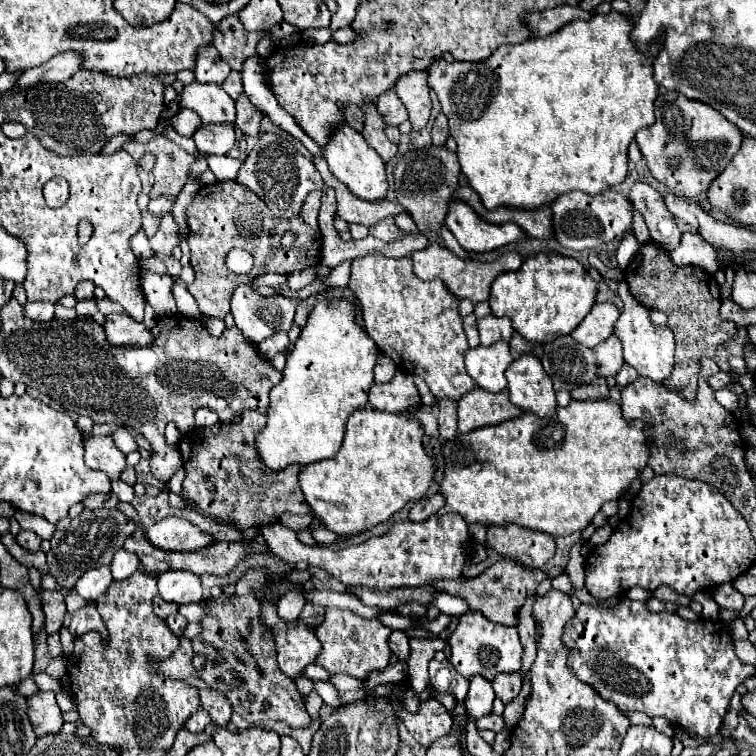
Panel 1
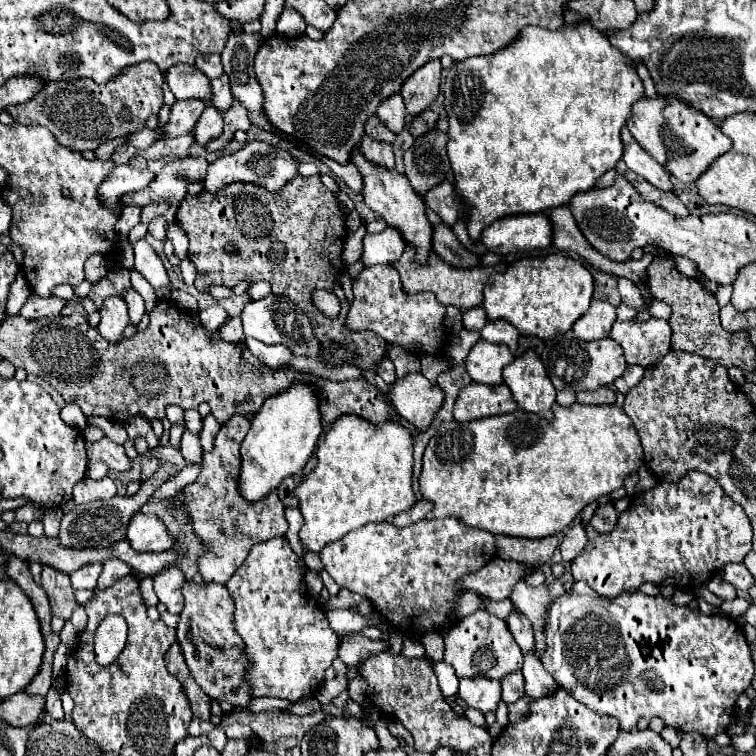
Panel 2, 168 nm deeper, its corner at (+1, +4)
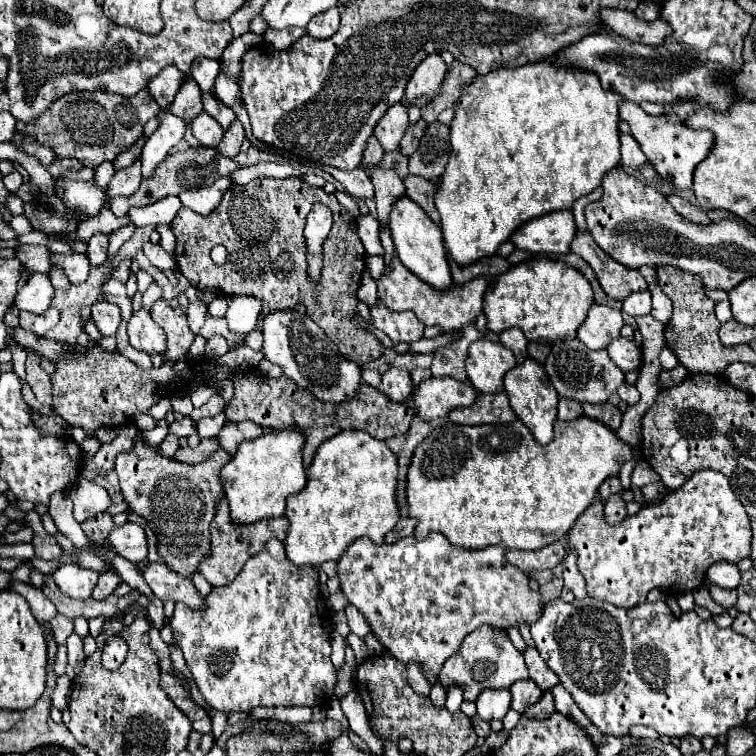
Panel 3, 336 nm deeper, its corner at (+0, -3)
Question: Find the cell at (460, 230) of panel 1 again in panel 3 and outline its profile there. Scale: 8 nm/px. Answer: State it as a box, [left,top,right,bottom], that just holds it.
[511,211,575,253]

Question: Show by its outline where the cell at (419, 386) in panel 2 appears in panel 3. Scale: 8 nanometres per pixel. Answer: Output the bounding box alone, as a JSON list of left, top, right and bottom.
[411,377,475,421]

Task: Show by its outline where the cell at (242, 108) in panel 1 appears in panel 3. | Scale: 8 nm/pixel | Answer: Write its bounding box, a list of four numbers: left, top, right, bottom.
[217,119,245,157]

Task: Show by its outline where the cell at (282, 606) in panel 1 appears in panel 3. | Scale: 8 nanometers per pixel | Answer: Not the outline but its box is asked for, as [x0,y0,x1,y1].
[221,427,307,523]

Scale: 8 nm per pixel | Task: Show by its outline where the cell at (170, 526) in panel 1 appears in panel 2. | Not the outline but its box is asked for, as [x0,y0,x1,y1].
[126,512,172,552]

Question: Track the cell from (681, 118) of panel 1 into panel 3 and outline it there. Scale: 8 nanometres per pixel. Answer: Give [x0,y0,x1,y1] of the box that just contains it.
[619,101,713,189]

